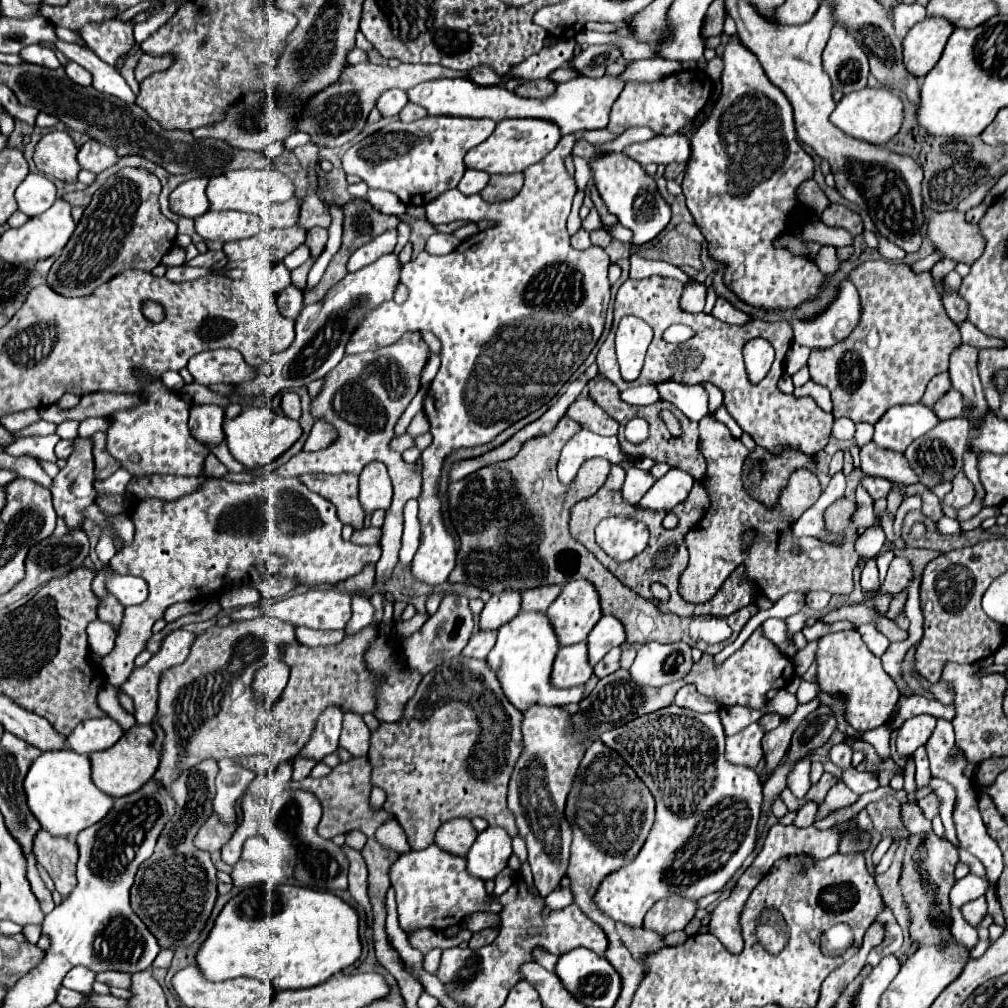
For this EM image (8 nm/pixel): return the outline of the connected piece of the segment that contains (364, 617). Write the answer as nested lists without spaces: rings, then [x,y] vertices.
[[[353,594],[351,606],[353,606],[353,618],[347,624],[347,634],[355,634],[361,628],[369,626],[373,622],[373,616],[375,616],[375,608],[373,608],[373,604],[371,604],[371,600],[367,596]]]

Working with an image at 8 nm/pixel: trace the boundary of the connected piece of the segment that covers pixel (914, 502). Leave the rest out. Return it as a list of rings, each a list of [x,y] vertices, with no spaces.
[[[911,496],[906,500],[902,501],[900,507],[896,512],[895,520],[893,523],[894,533],[896,537],[898,538],[901,537],[901,528],[902,528],[902,523],[904,521],[905,515],[909,511],[919,509],[919,508],[921,508],[921,498],[919,498],[919,496]]]

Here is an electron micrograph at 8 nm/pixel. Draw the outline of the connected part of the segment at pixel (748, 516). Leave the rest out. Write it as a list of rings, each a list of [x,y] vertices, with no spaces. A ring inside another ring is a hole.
[[[711,414],[705,416],[699,422],[699,444],[707,460],[707,472],[701,482],[709,492],[711,508],[707,516],[685,538],[689,548],[689,566],[679,578],[679,594],[687,602],[711,600],[711,596],[715,596],[727,576],[735,570],[733,558],[737,566],[745,564],[745,578],[757,582],[761,594],[767,596],[771,602],[779,600],[787,592],[807,594],[811,590],[827,590],[831,594],[849,594],[853,590],[853,568],[861,558],[855,550],[855,540],[859,538],[859,534],[857,528],[851,524],[851,516],[857,510],[855,502],[843,498],[825,510],[827,530],[847,532],[847,540],[843,546],[826,544],[813,537],[797,538],[793,536],[793,526],[797,518],[821,496],[821,486],[813,472],[805,468],[793,472],[787,486],[779,494],[777,504],[773,508],[767,508],[745,490],[743,464],[749,456],[749,450],[743,446],[741,440],[731,438],[725,424],[721,424]],[[747,530],[755,532],[755,540],[751,540],[751,544],[741,540],[741,534],[745,534]],[[819,548],[821,558],[813,558],[813,552]]]

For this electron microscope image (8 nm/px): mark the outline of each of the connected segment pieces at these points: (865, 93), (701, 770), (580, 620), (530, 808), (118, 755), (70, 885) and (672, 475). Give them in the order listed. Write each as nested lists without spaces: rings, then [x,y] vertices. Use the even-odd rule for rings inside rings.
[[[881,86],[881,88],[861,88],[859,92],[853,94],[845,94],[841,98],[841,102],[837,104],[837,108],[833,110],[833,114],[829,116],[831,124],[835,124],[839,130],[843,130],[845,134],[871,142],[875,146],[883,146],[887,144],[887,140],[891,140],[903,122],[903,102],[897,94],[893,94],[889,88]]]
[[[671,704],[659,712],[631,720],[631,724],[603,732],[601,742],[611,746],[611,750],[619,752],[623,760],[647,784],[647,788],[655,796],[657,814],[655,824],[639,856],[629,866],[621,868],[619,872],[607,876],[601,882],[595,894],[595,904],[613,920],[619,920],[629,926],[643,926],[647,910],[657,900],[671,896],[673,890],[679,890],[683,898],[693,900],[699,900],[711,892],[721,890],[723,884],[727,884],[733,878],[733,874],[741,868],[745,858],[753,852],[759,806],[761,806],[761,784],[757,780],[757,772],[753,772],[751,768],[739,768],[727,762],[725,734],[719,722],[719,714],[717,712],[697,714],[693,710]],[[677,860],[683,862],[683,868],[693,862],[691,864],[693,870],[689,870],[689,876],[687,868],[683,870],[685,878],[683,882],[679,882],[679,886],[675,884],[675,870],[673,870],[673,864]]]
[[[589,580],[567,582],[559,598],[549,606],[547,616],[561,646],[583,642],[601,618],[601,604],[595,586]]]
[[[531,706],[523,712],[523,722],[521,722],[521,734],[523,734],[523,752],[513,768],[513,774],[511,774],[511,780],[509,780],[509,808],[511,812],[515,814],[517,818],[517,828],[519,828],[519,836],[527,842],[527,852],[529,852],[529,864],[531,864],[531,870],[533,870],[533,882],[535,882],[535,888],[537,892],[541,894],[541,898],[545,898],[547,894],[551,894],[553,890],[559,888],[561,884],[561,878],[567,876],[567,864],[569,864],[569,846],[571,846],[571,826],[567,824],[567,818],[563,816],[565,812],[565,802],[567,802],[567,792],[571,790],[571,780],[575,778],[577,774],[577,768],[581,764],[581,758],[583,758],[583,752],[587,750],[587,746],[591,742],[595,742],[599,736],[583,736],[583,732],[575,732],[575,728],[571,728],[571,714],[563,708],[549,708],[549,706]]]
[[[135,724],[133,728],[129,728],[129,730],[121,736],[121,740],[119,740],[115,746],[111,746],[109,750],[91,754],[91,756],[89,756],[89,758],[91,758],[91,777],[93,782],[95,782],[95,786],[101,788],[101,786],[97,784],[99,772],[109,772],[109,778],[107,778],[107,784],[103,786],[103,788],[105,788],[103,792],[111,794],[113,798],[121,798],[121,796],[127,796],[127,794],[139,790],[145,782],[149,782],[149,780],[153,778],[153,774],[155,774],[155,770],[157,770],[157,766],[159,766],[159,756],[161,756],[161,754],[155,750],[153,740],[155,740],[155,732],[153,732],[151,726],[139,726],[139,724]],[[115,770],[119,770],[119,778],[111,774],[111,772],[115,772]]]
[[[39,832],[35,838],[33,854],[37,862],[49,872],[59,894],[69,896],[75,888],[75,864],[77,864],[77,844],[75,838],[55,838],[49,832]]]
[[[673,468],[651,486],[637,506],[651,510],[671,510],[687,498],[693,482],[695,478],[689,472]]]

